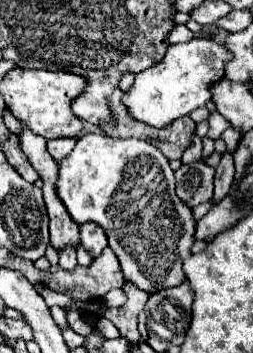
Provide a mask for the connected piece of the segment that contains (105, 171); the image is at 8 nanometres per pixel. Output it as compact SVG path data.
M104 133L82 135L76 141L72 153L60 163L60 175L56 181L58 195L66 205L70 217L78 225L86 221L102 225L108 237L108 245L120 261L124 279L132 281L132 285L144 289L148 295L186 281L182 261L192 255L190 249L194 245L196 219L192 207L176 197L174 185L174 171L160 149L142 139L114 139Z

